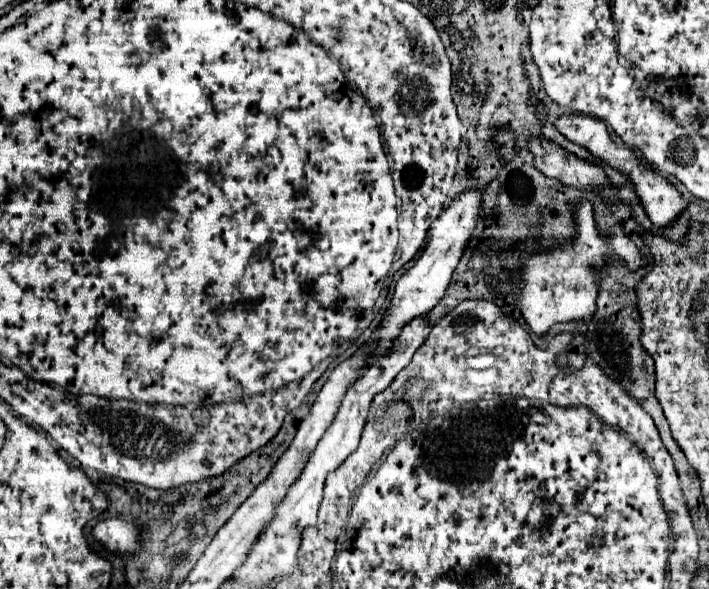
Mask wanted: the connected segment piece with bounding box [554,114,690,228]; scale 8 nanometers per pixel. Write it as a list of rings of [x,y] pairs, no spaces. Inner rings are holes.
[[[570,114],[570,116],[558,116],[554,120],[554,126],[560,134],[564,134],[570,142],[590,150],[592,156],[600,158],[602,162],[606,162],[608,166],[612,166],[614,170],[618,170],[620,174],[624,174],[628,178],[628,182],[634,186],[636,190],[636,196],[640,200],[640,206],[644,208],[646,216],[650,218],[650,222],[656,226],[656,228],[666,228],[666,226],[672,226],[678,216],[688,208],[688,200],[676,190],[674,184],[670,184],[664,176],[660,176],[658,172],[654,172],[650,166],[644,166],[640,162],[640,158],[634,154],[632,148],[624,146],[624,144],[616,144],[610,140],[608,136],[608,130],[606,130],[606,124],[602,120],[596,120],[592,116],[586,116],[586,114]]]

